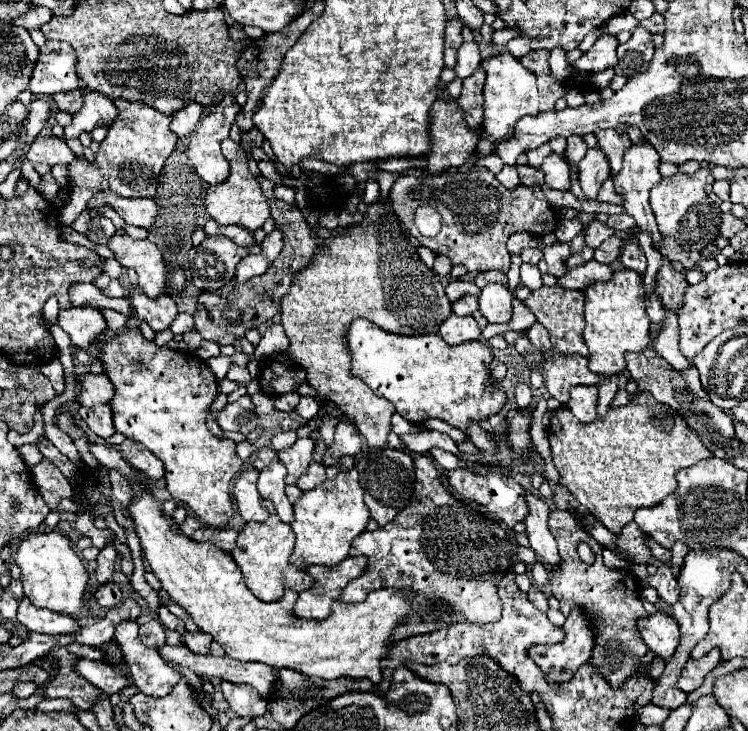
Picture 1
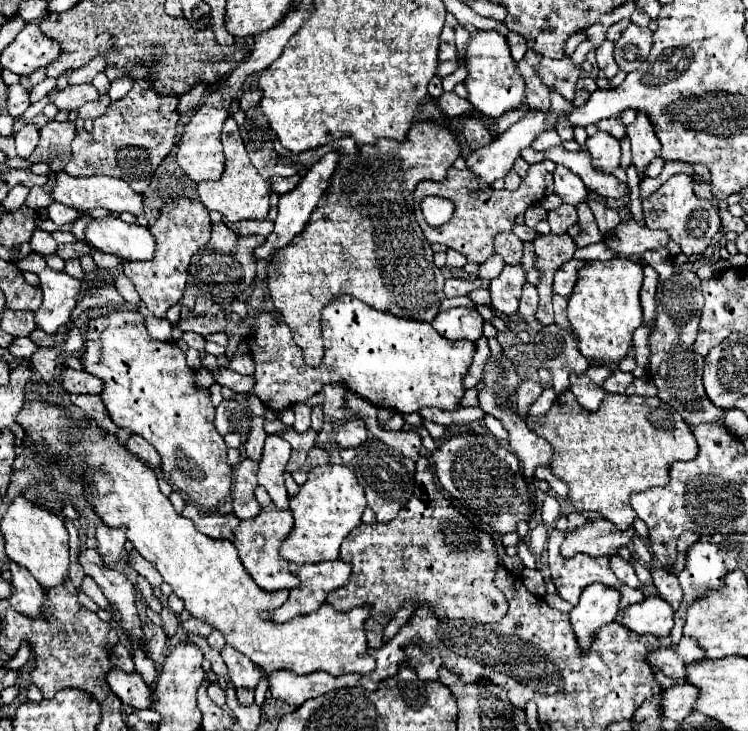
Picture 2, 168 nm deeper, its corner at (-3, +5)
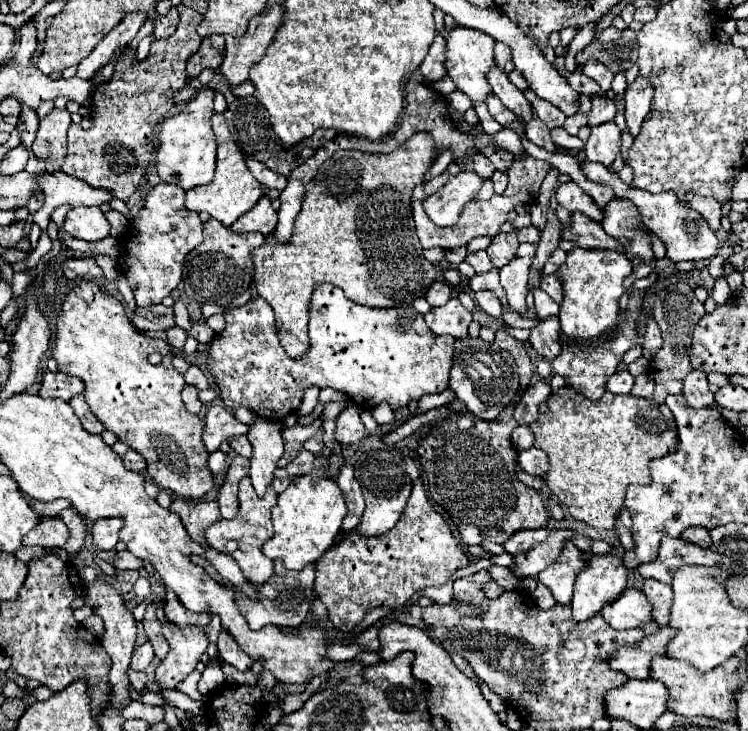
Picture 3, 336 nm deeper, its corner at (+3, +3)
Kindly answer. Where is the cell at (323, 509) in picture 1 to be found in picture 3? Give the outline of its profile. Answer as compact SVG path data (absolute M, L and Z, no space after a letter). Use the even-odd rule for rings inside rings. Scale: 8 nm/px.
M300 476L278 494L278 504L272 508L274 536L262 546L268 558L280 558L288 570L302 570L306 564L314 564L340 534L340 524L346 516L344 496L336 482L318 476Z

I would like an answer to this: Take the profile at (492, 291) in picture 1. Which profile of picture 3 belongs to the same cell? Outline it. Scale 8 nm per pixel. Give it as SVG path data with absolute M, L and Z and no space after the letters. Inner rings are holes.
M520 244L514 260L500 268L500 284L508 294L508 308L514 312L526 312L526 294L528 294L528 272L532 258L536 254L536 244Z

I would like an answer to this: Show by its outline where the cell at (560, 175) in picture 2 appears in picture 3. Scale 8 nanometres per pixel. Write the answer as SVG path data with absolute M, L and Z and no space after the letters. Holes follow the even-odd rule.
M574 182L560 184L556 190L556 200L570 212L582 212L586 216L592 216L592 220L602 222L604 220L604 208L600 208L580 186Z

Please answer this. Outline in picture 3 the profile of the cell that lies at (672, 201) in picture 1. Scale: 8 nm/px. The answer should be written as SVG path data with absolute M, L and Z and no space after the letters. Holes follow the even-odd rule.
M582 158L580 160L580 170L582 174L592 180L592 182L600 182L600 184L608 184L614 188L616 196L624 196L628 200L632 200L636 204L636 208L642 214L642 220L646 224L648 230L652 230L666 246L666 258L672 262L682 262L682 260L708 260L712 256L716 256L718 252L718 240L714 236L714 232L708 228L706 220L692 208L680 208L680 202L676 200L674 192L664 192L664 194L650 194L638 188L630 188L628 184L624 184L622 180L618 180L618 174L612 174L606 166L596 164L592 160Z

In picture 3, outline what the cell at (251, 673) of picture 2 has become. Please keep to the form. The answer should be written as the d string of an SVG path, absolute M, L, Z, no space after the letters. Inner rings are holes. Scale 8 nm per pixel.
M222 630L222 632L220 632L220 636L218 636L218 650L220 650L220 660L224 660L226 664L236 666L236 668L242 670L242 672L248 670L248 668L254 664L254 660L240 650L240 646L238 646L236 640L228 634L228 630Z

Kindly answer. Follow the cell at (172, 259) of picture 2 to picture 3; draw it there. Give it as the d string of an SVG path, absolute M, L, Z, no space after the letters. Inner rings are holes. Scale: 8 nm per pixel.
M160 182L146 194L144 208L130 220L128 230L118 238L122 274L128 278L138 306L160 304L162 298L180 284L184 258L190 250L202 244L202 220L196 212L184 206L184 190L176 184Z

